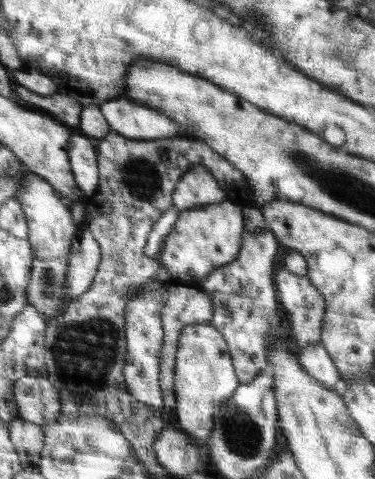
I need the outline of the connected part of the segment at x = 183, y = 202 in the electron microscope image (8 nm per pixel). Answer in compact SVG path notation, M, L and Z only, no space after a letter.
M195 165L178 182L173 194L173 204L181 212L207 205L219 205L228 200L228 197L204 166Z

